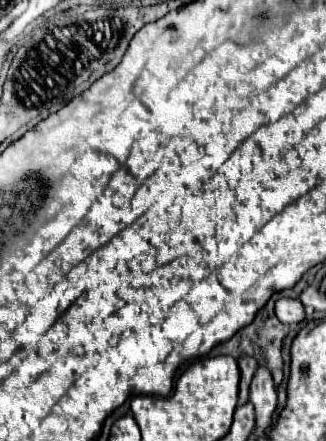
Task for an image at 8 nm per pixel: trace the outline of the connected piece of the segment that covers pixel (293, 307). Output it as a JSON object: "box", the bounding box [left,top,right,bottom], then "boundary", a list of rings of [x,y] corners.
{"box":[276,297,306,325],"boundary":[[[282,297],[276,301],[276,317],[290,325],[290,323],[300,323],[304,321],[306,313],[304,313],[304,305],[300,303],[300,299],[288,299],[288,297]]]}

